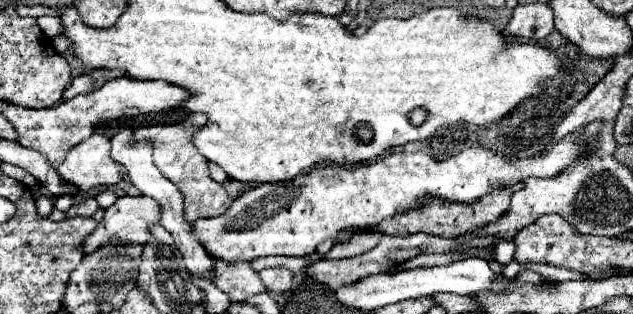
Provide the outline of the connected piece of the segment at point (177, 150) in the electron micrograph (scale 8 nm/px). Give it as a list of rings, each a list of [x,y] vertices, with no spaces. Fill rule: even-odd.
[[[189,114],[183,122],[177,122],[177,124],[153,124],[153,126],[143,126],[143,128],[135,130],[135,138],[151,138],[153,140],[155,164],[157,164],[159,172],[183,192],[183,204],[185,204],[183,216],[191,224],[199,218],[223,214],[233,202],[233,198],[225,192],[225,188],[209,176],[207,160],[203,156],[199,156],[199,152],[193,148],[193,140],[191,140],[193,130],[203,126],[205,122],[207,122],[207,116]]]

